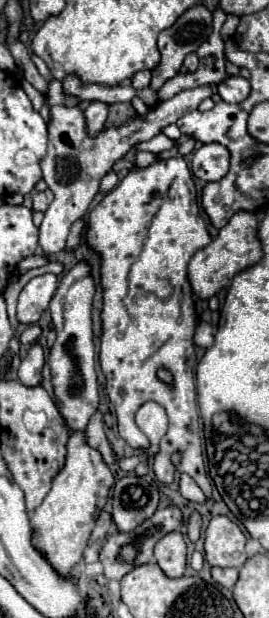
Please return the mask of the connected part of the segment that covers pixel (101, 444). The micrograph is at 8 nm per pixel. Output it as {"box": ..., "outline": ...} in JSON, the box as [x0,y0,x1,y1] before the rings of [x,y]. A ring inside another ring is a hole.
{"box":[85,412,117,464],"outline":[[[97,412],[91,420],[89,420],[89,426],[85,430],[85,436],[87,436],[87,444],[95,450],[99,450],[99,454],[103,456],[103,460],[107,464],[113,464],[117,462],[113,452],[111,452],[111,446],[109,446],[109,440],[105,436],[105,430],[103,430],[103,418],[101,418],[101,412]]]}

